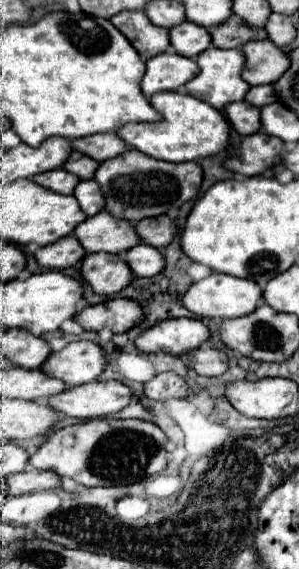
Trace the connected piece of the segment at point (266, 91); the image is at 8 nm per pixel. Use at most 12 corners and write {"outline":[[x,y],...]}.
{"outline":[[272,85],[250,87],[244,97],[254,107],[278,101]]}

